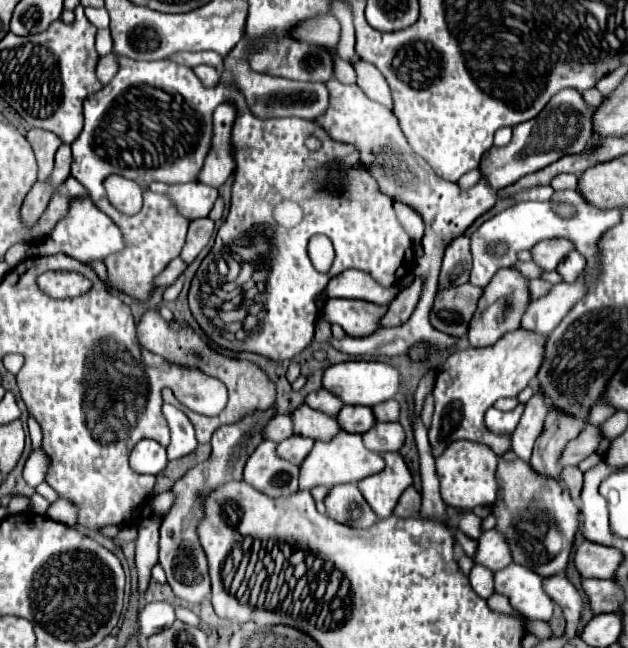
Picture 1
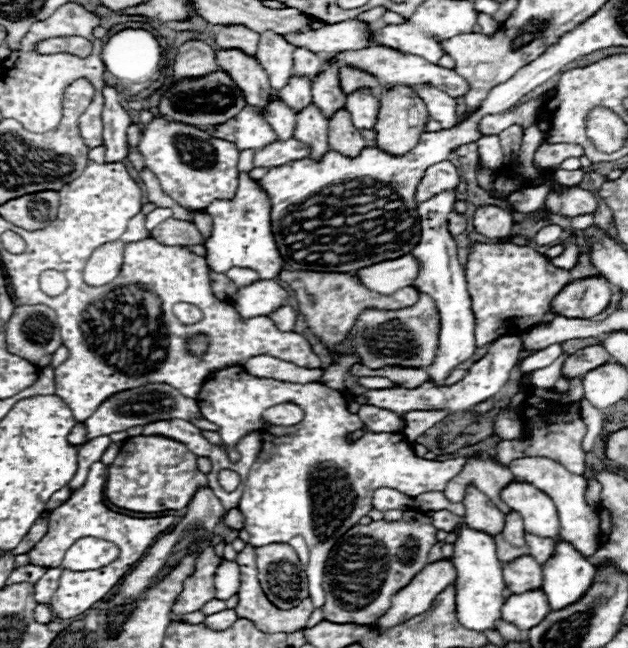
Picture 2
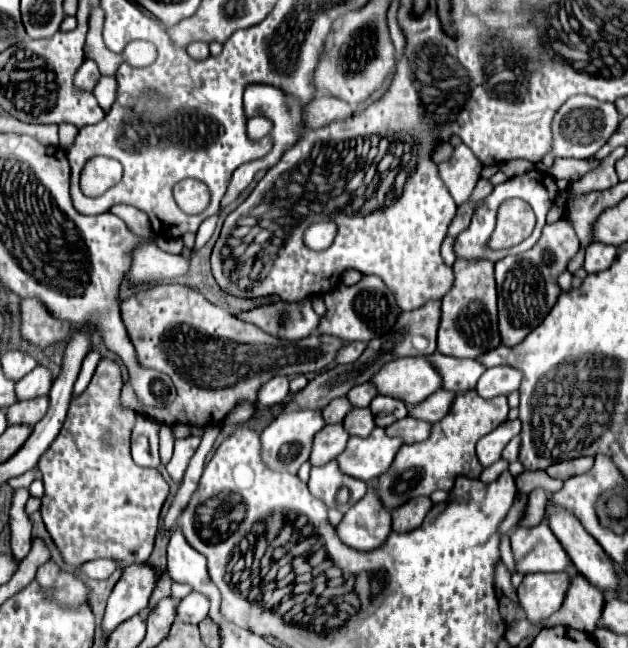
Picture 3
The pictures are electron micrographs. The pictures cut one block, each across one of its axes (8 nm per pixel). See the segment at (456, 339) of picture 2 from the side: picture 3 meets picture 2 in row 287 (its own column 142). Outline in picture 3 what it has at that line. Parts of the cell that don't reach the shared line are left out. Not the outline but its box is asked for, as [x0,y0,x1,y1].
[132,414,160,468]

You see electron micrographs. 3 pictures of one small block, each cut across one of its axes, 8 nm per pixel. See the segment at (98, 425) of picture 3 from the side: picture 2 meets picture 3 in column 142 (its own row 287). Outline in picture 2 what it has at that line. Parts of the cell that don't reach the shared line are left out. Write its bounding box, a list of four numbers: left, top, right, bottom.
[464,244,568,346]

